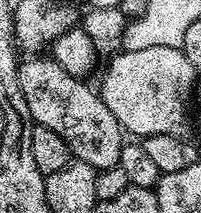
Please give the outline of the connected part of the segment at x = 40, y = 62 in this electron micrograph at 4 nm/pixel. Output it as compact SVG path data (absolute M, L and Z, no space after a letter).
M27 57L19 64L21 93L25 93L25 105L29 105L32 120L45 129L53 129L65 145L69 145L75 159L93 165L96 171L119 166L119 158L125 144L123 127L109 113L109 105L99 96L89 82L71 76L52 57Z

